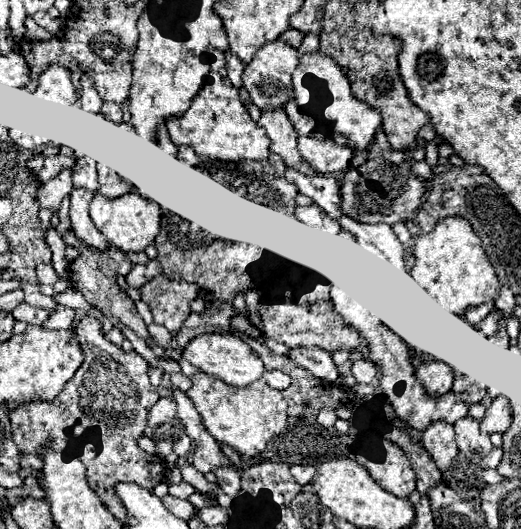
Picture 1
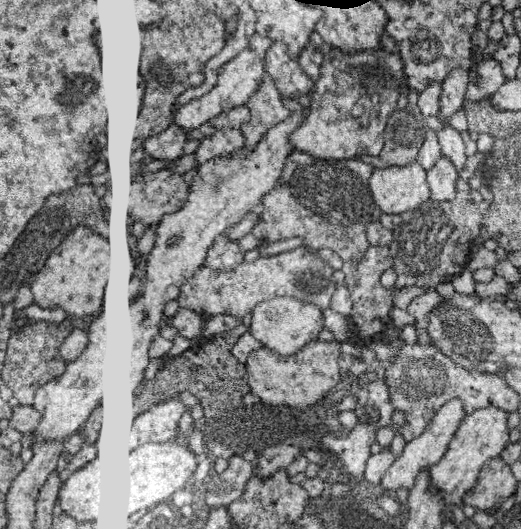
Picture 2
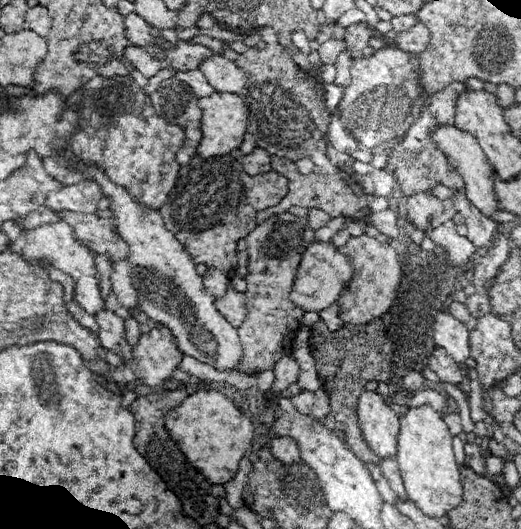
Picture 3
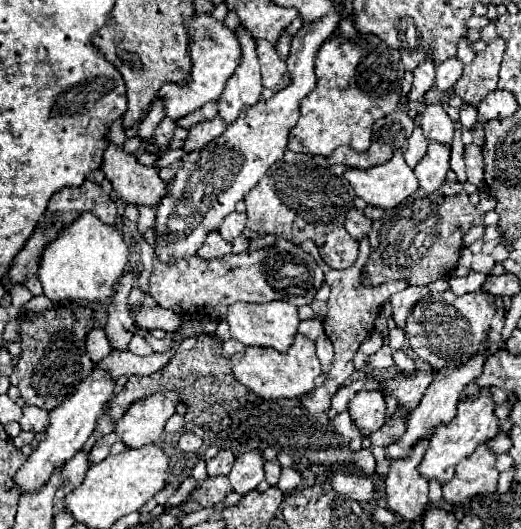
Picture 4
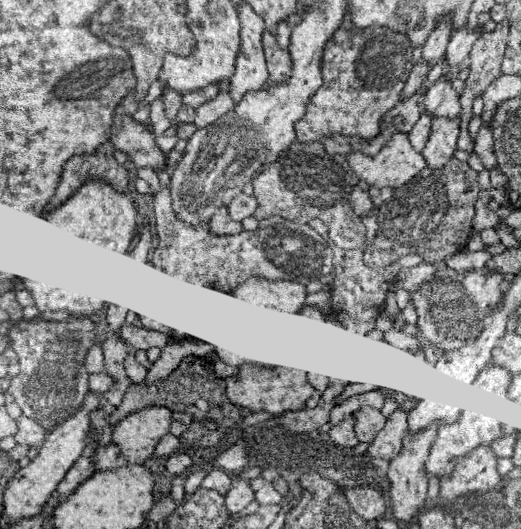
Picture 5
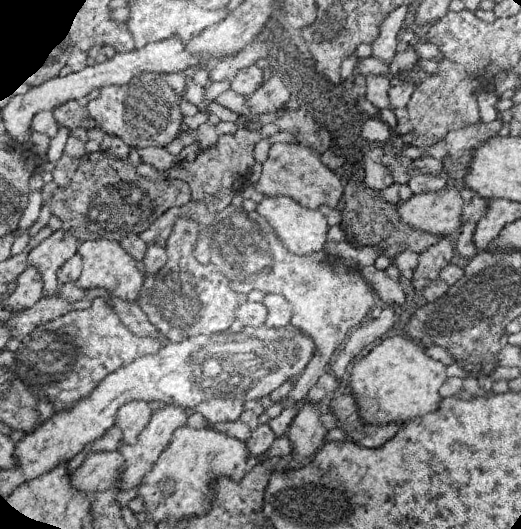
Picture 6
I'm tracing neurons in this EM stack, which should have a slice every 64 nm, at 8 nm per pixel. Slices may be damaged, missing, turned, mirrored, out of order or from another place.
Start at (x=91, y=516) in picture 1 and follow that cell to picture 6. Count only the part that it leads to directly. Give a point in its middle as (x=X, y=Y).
(x=154, y=15)

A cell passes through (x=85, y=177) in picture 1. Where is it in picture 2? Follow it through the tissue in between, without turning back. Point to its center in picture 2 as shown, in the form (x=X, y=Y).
(x=430, y=152)

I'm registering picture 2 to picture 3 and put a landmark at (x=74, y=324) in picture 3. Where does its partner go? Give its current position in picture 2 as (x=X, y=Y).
(x=167, y=103)

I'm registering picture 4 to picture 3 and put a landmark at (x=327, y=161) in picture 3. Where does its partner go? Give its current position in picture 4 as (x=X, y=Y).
(x=379, y=297)

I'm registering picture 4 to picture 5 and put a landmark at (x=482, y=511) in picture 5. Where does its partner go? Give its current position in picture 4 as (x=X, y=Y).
(x=484, y=505)

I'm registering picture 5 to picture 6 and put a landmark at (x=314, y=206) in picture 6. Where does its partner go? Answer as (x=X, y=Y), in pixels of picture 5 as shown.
(x=242, y=367)

